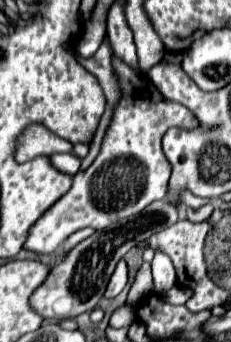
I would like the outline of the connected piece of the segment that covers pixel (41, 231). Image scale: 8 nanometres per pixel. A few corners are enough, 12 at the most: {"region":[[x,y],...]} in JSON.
{"region":[[114,64],[124,96],[100,156],[34,222],[50,254],[168,196],[162,136],[198,118]]}

